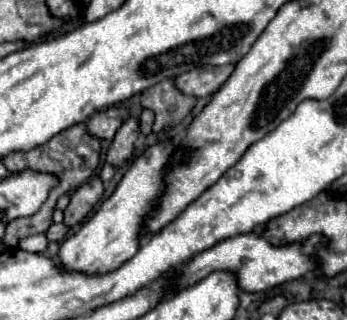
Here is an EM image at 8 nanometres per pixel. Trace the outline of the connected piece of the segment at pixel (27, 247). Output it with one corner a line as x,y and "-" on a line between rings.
40,233
40,235
32,235
32,237
22,239
18,247
24,249
24,251
30,251
30,253
40,253
40,251
46,251
46,247
48,247
48,237
42,235
42,233

